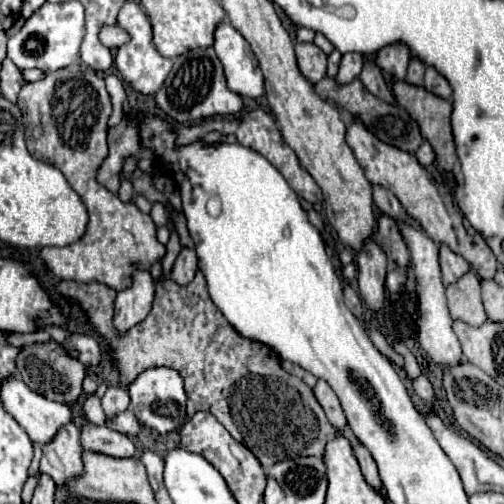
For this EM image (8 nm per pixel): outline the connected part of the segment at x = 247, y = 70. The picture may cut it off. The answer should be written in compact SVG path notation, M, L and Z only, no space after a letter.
M226 20L216 26L214 50L224 66L230 90L248 98L262 96L264 82L256 56L250 50L250 44L242 38L242 34Z

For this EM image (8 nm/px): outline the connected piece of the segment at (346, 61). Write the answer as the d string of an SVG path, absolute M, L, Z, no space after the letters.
M348 52L342 56L340 62L340 70L336 76L336 84L344 86L348 82L352 82L360 72L362 72L362 64L364 64L364 56L358 52Z

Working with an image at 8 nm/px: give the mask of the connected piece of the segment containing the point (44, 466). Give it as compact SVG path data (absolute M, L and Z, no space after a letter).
M76 424L64 426L58 432L58 438L42 446L42 450L40 474L48 474L58 486L66 486L72 478L80 478L84 474L84 448L80 444L80 430Z

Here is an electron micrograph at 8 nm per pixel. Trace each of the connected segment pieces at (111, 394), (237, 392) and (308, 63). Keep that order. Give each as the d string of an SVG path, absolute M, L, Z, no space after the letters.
M120 386L118 388L108 388L106 394L102 396L102 408L104 408L106 418L108 418L106 424L110 424L110 420L116 414L128 410L128 404L130 404L130 396L128 396L128 392L124 388L120 388Z
M198 272L196 278L186 286L178 286L174 280L160 280L156 284L156 296L154 296L154 306L152 306L150 314L146 316L146 320L142 320L138 326L134 326L134 330L130 330L130 334L124 334L122 338L118 338L118 334L114 334L114 328L110 326L112 314L114 314L116 290L112 290L100 282L82 284L82 282L64 280L58 284L56 292L76 300L86 310L88 320L94 326L94 330L100 332L106 338L106 342L112 346L112 362L118 366L122 384L130 384L146 368L154 368L154 366L174 368L184 378L184 384L186 384L188 416L192 416L198 410L206 410L206 412L214 414L224 424L224 428L230 432L230 436L234 440L238 440L240 444L244 444L258 458L258 462L262 466L272 466L280 460L300 458L300 456L322 458L326 444L336 438L338 432L328 422L312 388L306 386L300 378L288 374L280 366L280 358L270 346L242 338L230 326L230 322L222 316L222 312L210 300L202 272Z
M296 44L296 60L308 82L316 84L326 76L326 54L316 44Z

